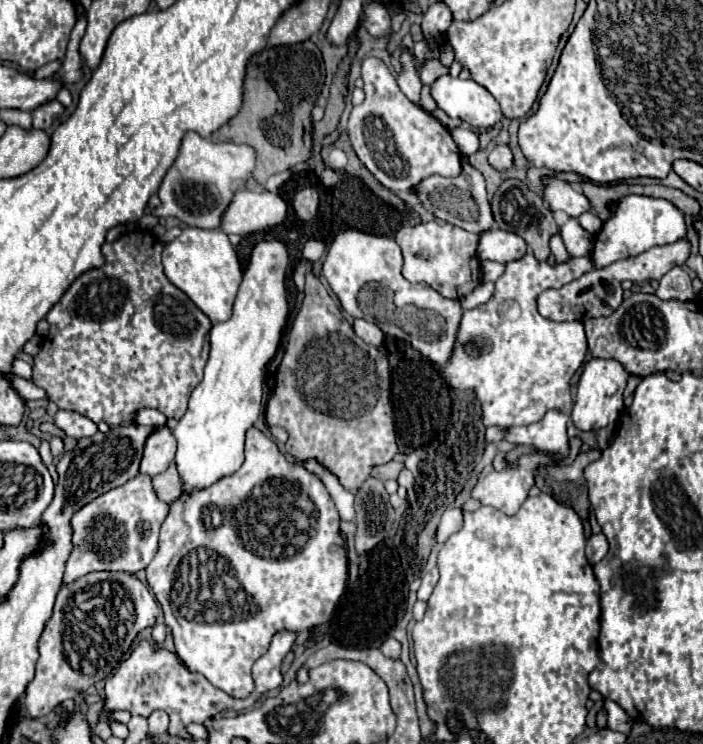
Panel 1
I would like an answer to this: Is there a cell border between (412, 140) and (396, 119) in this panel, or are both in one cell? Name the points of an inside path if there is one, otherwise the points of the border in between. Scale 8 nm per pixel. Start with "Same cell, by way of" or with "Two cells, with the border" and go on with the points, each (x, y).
Same cell, by way of (415, 136)

